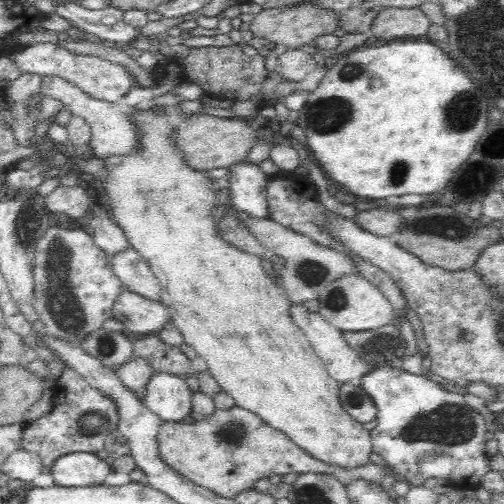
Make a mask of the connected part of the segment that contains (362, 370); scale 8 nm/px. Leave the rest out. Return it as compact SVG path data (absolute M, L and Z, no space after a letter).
M290 302L290 318L298 328L302 329L315 353L320 357L320 360L324 361L328 375L336 380L339 388L346 383L360 384L371 366L360 359L352 347L348 347L348 343L344 341L342 336L343 330L332 326L319 312L310 312L303 304L296 302Z

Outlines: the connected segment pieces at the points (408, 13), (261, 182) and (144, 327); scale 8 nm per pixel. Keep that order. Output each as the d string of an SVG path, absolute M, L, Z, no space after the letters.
M384 8L371 24L369 34L391 40L420 39L428 36L433 22L420 8Z
M240 160L227 169L226 186L230 204L256 218L269 216L267 209L267 186L271 173L261 169L260 164Z
M123 289L114 300L110 308L110 318L114 318L122 323L123 330L128 332L136 331L138 334L155 334L157 333L169 318L168 309L159 300L150 300L145 296Z

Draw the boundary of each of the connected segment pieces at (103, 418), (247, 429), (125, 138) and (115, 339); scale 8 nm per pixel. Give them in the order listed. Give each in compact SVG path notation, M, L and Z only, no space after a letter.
M66 366L56 379L51 398L54 408L42 418L27 423L21 442L21 448L36 454L43 467L52 467L57 459L71 452L88 452L96 455L104 449L106 436L115 432L119 424L116 401L93 388L74 369Z
M238 406L232 410L216 409L210 418L196 421L195 424L164 423L156 441L160 459L169 468L190 482L227 499L234 499L243 490L252 489L254 482L260 478L274 475L321 473L347 485L356 478L373 483L376 478L387 474L387 470L372 463L356 470L346 470L315 460L282 432L267 426L256 414Z
M45 76L41 94L48 94L56 100L62 102L66 110L70 110L74 116L78 116L88 123L91 132L91 148L95 158L106 160L111 156L130 156L141 153L141 130L133 122L129 112L132 107L126 105L124 97L120 97L116 102L104 102L96 100L74 84L57 76Z
M103 327L82 336L79 344L88 354L109 368L124 364L132 354L132 343L122 332Z

